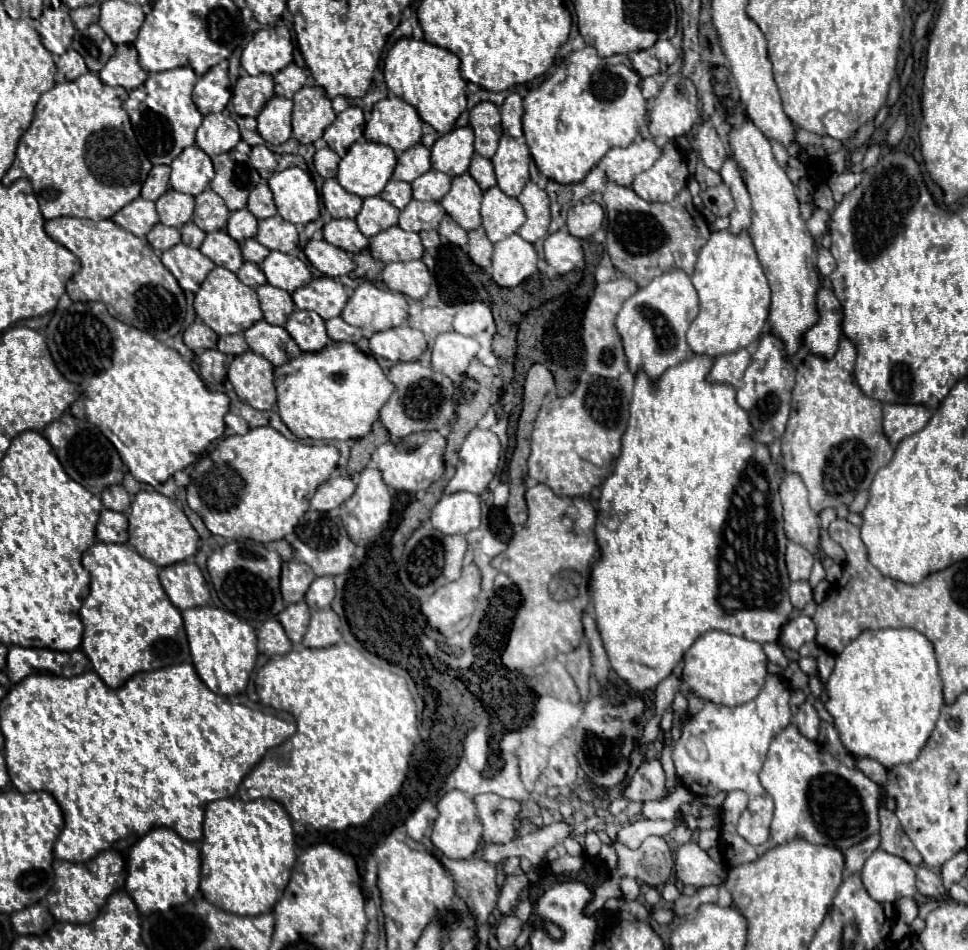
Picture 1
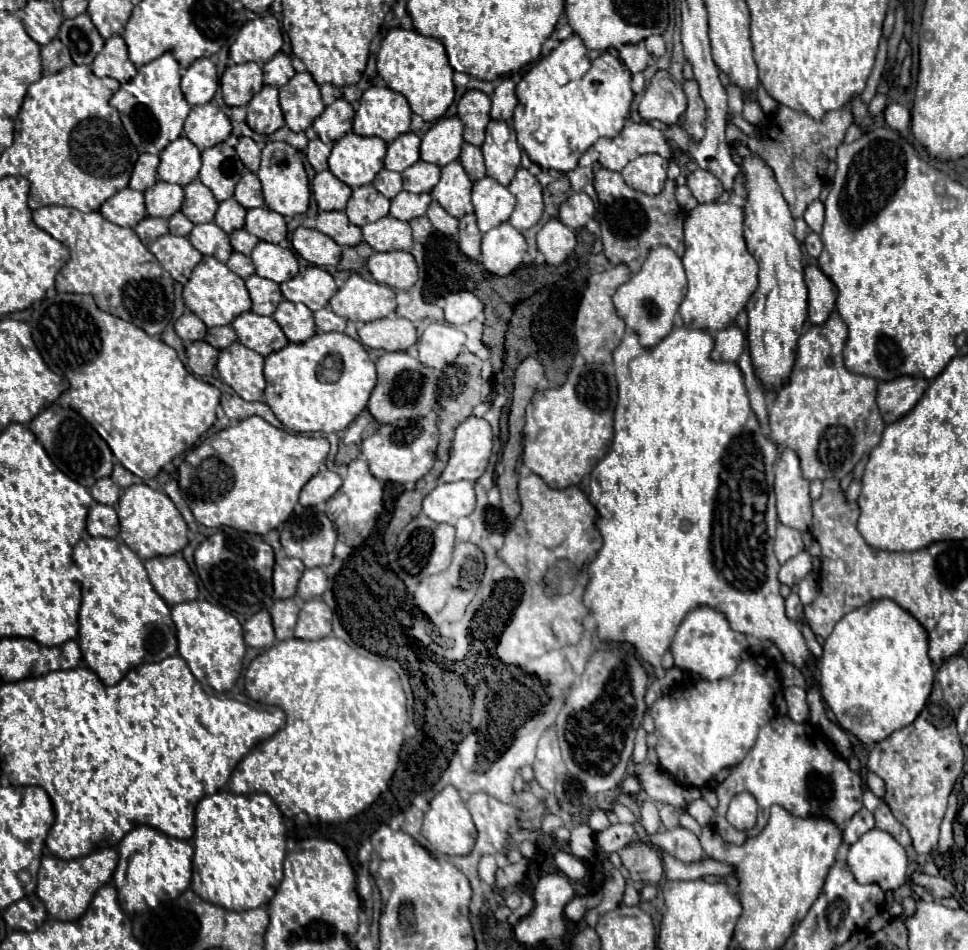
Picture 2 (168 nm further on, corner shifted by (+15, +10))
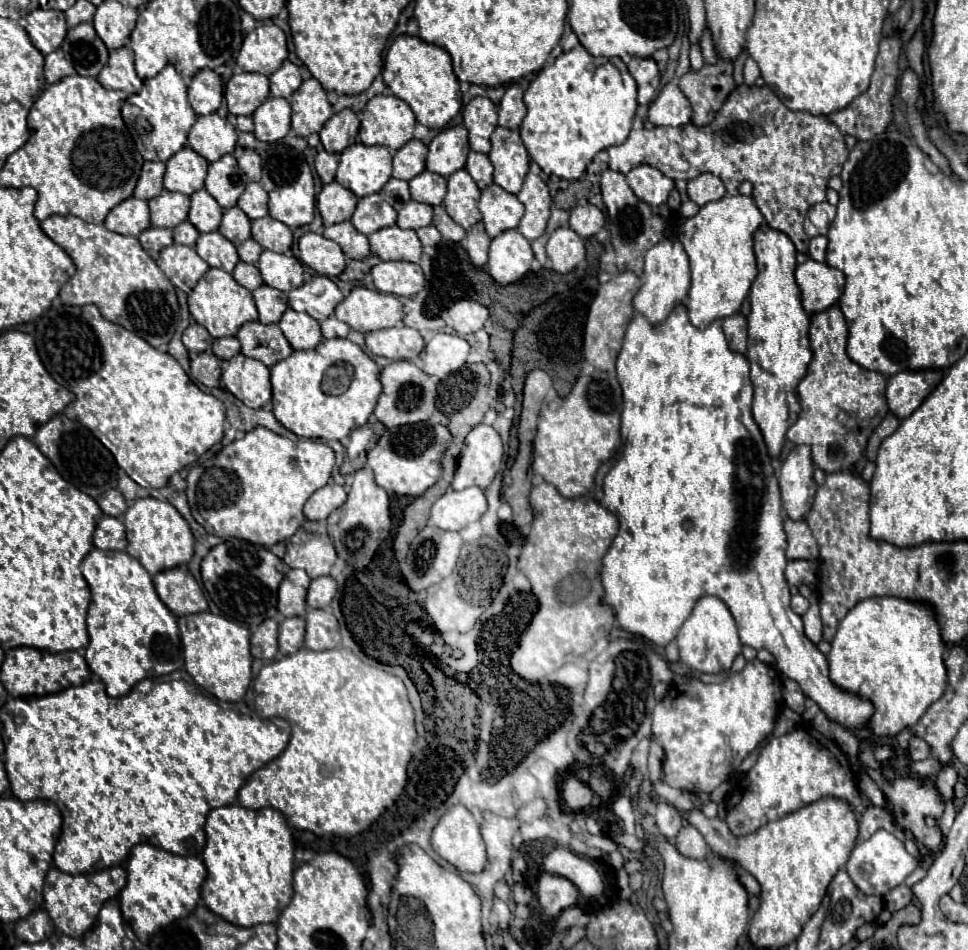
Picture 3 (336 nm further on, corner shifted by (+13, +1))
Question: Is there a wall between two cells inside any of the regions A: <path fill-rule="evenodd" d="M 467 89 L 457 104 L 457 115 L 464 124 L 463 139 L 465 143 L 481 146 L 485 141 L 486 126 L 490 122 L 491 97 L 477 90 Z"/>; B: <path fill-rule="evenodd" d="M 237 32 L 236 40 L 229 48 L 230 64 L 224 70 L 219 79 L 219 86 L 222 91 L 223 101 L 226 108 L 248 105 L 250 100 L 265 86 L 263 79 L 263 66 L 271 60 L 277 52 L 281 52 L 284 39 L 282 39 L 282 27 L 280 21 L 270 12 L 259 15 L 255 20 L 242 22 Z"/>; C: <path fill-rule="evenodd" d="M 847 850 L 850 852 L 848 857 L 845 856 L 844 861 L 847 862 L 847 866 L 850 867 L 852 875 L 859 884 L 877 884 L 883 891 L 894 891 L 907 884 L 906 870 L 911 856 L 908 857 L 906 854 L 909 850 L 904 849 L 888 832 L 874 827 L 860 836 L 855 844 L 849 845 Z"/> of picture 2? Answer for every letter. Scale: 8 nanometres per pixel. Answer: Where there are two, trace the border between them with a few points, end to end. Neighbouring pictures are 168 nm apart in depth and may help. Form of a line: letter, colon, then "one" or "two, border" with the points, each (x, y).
A: one
B: two, border (232, 63), (253, 61), (262, 67)
C: one

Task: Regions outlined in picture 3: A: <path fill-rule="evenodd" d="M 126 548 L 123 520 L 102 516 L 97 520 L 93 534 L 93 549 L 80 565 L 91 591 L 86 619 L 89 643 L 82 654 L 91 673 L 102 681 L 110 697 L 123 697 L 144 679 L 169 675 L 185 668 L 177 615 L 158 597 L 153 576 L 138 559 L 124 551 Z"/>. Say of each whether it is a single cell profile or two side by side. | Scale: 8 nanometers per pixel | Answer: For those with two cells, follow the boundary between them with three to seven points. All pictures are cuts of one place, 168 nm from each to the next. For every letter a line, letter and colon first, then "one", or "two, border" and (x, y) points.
A: two, border (93, 548), (97, 547), (111, 551), (121, 549), (123, 551)

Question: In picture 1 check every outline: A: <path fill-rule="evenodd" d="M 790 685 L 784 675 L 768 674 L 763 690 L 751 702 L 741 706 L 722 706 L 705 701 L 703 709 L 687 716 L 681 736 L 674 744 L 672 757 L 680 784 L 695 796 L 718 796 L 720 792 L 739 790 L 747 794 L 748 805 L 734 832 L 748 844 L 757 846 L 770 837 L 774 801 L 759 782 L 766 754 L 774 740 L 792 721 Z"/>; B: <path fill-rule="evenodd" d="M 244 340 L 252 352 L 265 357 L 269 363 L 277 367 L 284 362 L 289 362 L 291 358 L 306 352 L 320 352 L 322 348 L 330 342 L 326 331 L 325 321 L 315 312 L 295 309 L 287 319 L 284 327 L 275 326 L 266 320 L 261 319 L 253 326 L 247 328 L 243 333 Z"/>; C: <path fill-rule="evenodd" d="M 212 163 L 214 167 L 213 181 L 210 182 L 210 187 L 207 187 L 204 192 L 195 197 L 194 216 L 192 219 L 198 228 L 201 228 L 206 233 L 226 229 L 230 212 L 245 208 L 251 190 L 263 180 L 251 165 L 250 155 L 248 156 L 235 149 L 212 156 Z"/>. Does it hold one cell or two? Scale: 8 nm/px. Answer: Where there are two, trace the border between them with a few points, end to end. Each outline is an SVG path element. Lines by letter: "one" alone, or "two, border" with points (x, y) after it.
A: one
B: two, border (284, 327), (294, 340), (302, 352)
C: two, border (209, 187), (222, 199), (224, 205), (230, 211)

